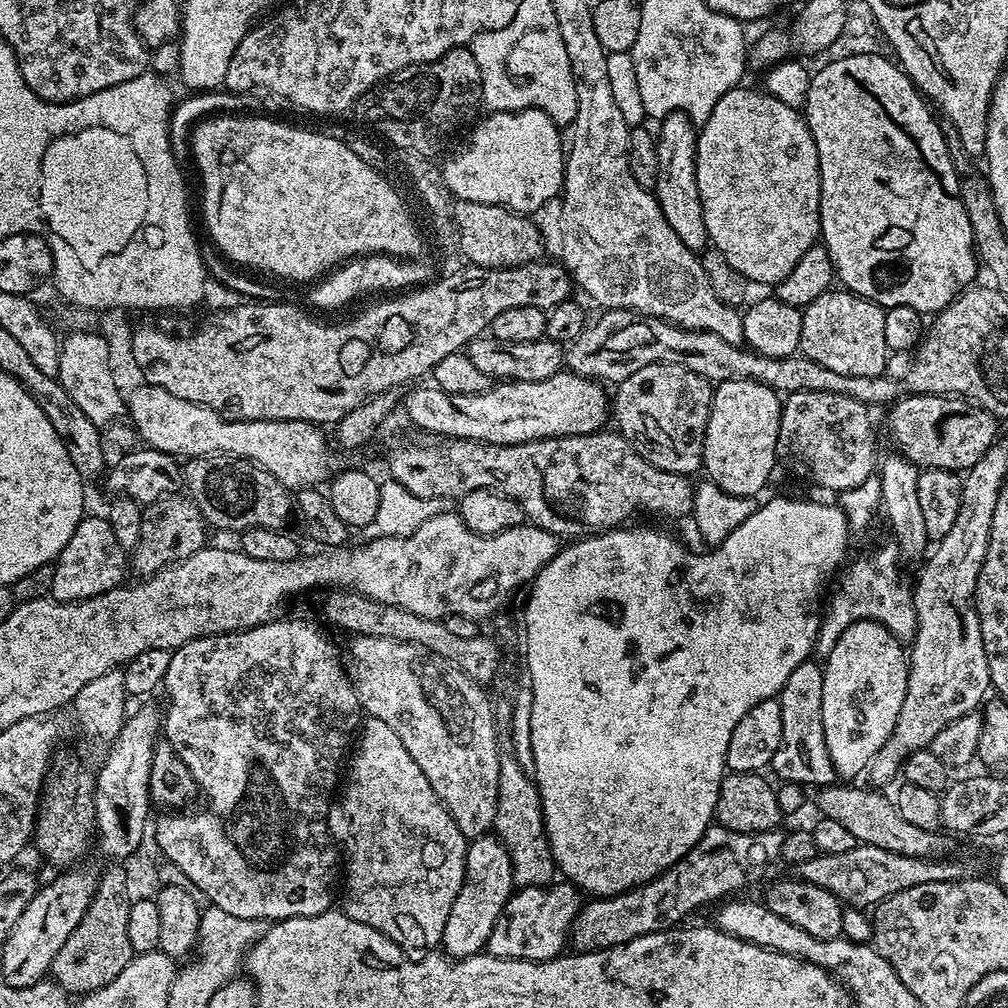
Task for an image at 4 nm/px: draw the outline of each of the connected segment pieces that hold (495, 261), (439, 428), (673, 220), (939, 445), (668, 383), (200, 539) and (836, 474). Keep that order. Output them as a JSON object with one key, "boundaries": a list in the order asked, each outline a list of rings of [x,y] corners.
{"boundaries":[[[[468,199],[456,200],[452,208],[452,226],[456,244],[467,263],[477,264],[483,268],[513,268],[519,264],[531,264],[545,254],[544,244],[540,241],[540,228],[532,221],[531,215],[523,212],[513,212],[500,204],[474,203]]],[[[561,370],[540,382],[500,382],[484,392],[474,394],[450,394],[435,386],[416,388],[402,400],[402,412],[415,427],[434,436],[447,436],[454,440],[481,440],[484,444],[521,444],[527,440],[544,440],[547,436],[577,436],[583,432],[595,432],[601,427],[604,415],[610,412],[610,396],[604,393],[605,385],[591,376],[579,376],[576,372]]],[[[672,112],[659,121],[656,136],[658,178],[654,189],[662,214],[666,222],[670,222],[670,230],[674,230],[674,234],[682,238],[684,245],[695,253],[699,253],[709,243],[706,218],[698,194],[698,178],[696,177],[697,135],[697,125],[693,124],[685,112]]],[[[904,394],[888,410],[888,432],[896,443],[895,451],[921,469],[946,468],[954,473],[970,469],[998,438],[997,417],[963,398]]],[[[651,364],[642,366],[630,374],[630,378],[615,385],[614,416],[620,435],[626,437],[628,444],[646,462],[662,470],[677,472],[683,476],[700,472],[704,455],[704,431],[708,425],[708,415],[712,409],[713,385],[698,374],[686,370],[680,364]]],[[[173,494],[155,500],[147,505],[142,514],[142,538],[138,538],[138,546],[131,549],[130,568],[141,577],[153,576],[158,570],[162,570],[171,564],[177,564],[180,560],[190,558],[199,548],[205,547],[204,531],[206,525],[204,516],[198,510],[198,506],[191,498],[184,494]]],[[[790,392],[783,397],[780,425],[776,439],[776,454],[781,465],[785,464],[796,476],[805,476],[816,484],[836,494],[858,486],[870,478],[878,468],[876,440],[872,437],[872,420],[868,417],[869,405],[846,394],[829,392]]]]}

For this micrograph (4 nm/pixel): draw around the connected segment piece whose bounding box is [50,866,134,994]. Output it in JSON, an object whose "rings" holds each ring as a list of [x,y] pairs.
{"rings":[[[108,867],[112,868],[99,873],[96,881],[96,893],[82,918],[82,922],[78,922],[74,934],[70,934],[70,938],[66,938],[62,950],[58,950],[52,963],[51,979],[64,987],[70,994],[93,992],[110,982],[114,982],[114,978],[118,978],[118,974],[122,974],[122,970],[126,970],[126,966],[132,961],[134,955],[130,946],[130,934],[126,930],[126,921],[130,919],[130,903],[126,894],[126,874],[123,867]]]}

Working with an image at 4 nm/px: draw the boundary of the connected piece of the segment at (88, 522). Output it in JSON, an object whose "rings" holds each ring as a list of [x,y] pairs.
{"rings":[[[85,515],[80,525],[70,534],[70,542],[61,550],[54,561],[54,578],[51,588],[51,599],[75,602],[89,600],[111,588],[119,588],[125,583],[126,550],[118,546],[118,538],[114,538],[114,530],[110,530],[110,522],[103,515]]]}

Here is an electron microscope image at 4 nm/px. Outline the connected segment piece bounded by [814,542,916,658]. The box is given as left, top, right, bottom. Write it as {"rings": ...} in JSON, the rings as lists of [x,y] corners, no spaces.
{"rings":[[[895,542],[880,544],[873,552],[868,552],[865,556],[860,556],[848,569],[845,567],[839,573],[840,585],[836,588],[836,593],[828,600],[828,609],[823,609],[820,629],[816,635],[815,655],[825,658],[834,649],[834,644],[838,642],[839,636],[846,628],[856,620],[876,620],[885,625],[901,642],[911,641],[916,635],[916,611],[912,605],[912,588],[900,577],[900,560],[902,553],[900,545]]]}

